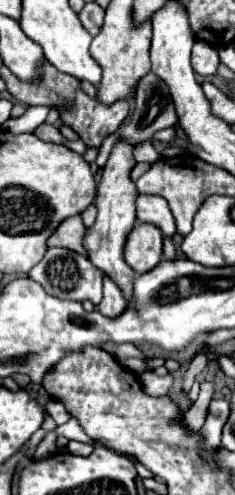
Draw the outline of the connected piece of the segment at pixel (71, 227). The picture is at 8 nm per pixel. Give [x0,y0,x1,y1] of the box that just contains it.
[49,216,87,256]

